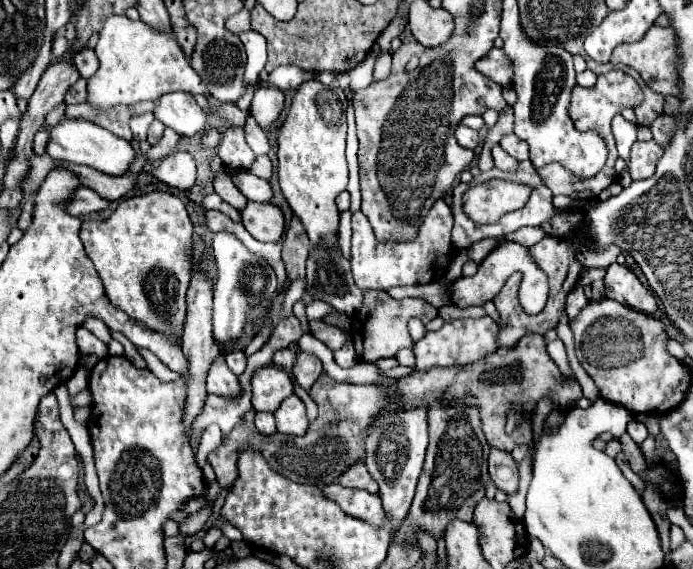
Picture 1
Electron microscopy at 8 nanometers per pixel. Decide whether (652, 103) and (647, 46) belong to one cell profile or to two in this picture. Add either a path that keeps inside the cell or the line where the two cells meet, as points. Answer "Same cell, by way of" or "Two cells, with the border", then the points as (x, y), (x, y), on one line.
Two cells, with the border (618, 65), (627, 65), (634, 68), (655, 92), (662, 94), (664, 97)

